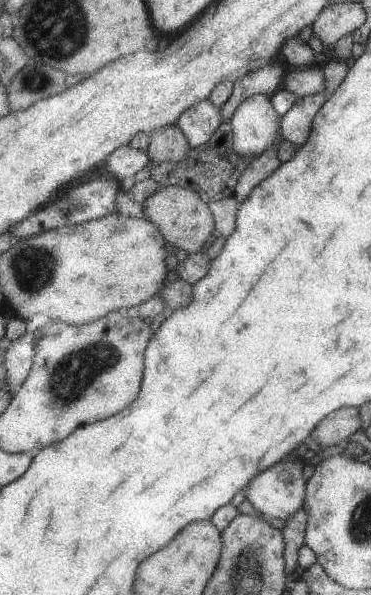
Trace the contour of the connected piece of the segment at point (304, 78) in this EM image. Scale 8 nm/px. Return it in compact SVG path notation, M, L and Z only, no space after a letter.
M317 65L313 68L303 69L287 67L282 87L288 93L294 93L298 97L318 93L327 94L324 68L322 69Z

